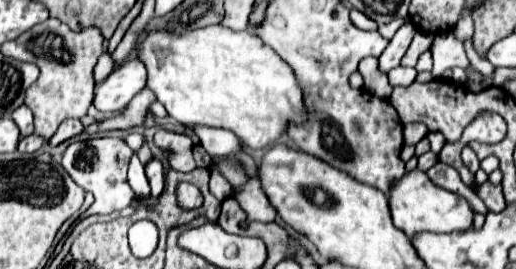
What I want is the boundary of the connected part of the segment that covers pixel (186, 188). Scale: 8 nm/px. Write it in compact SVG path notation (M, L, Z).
M179 183L177 189L175 189L175 195L177 195L177 205L181 209L197 209L203 205L203 195L201 191L191 185L191 183Z

